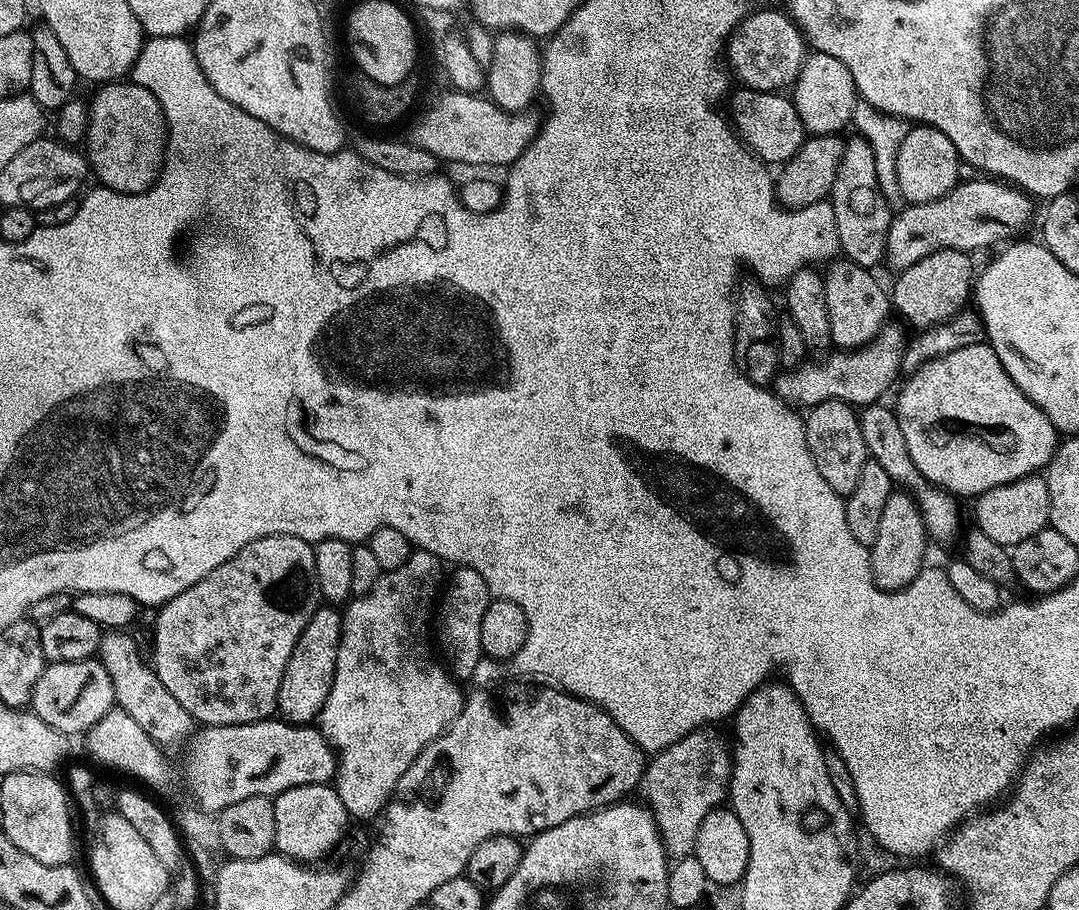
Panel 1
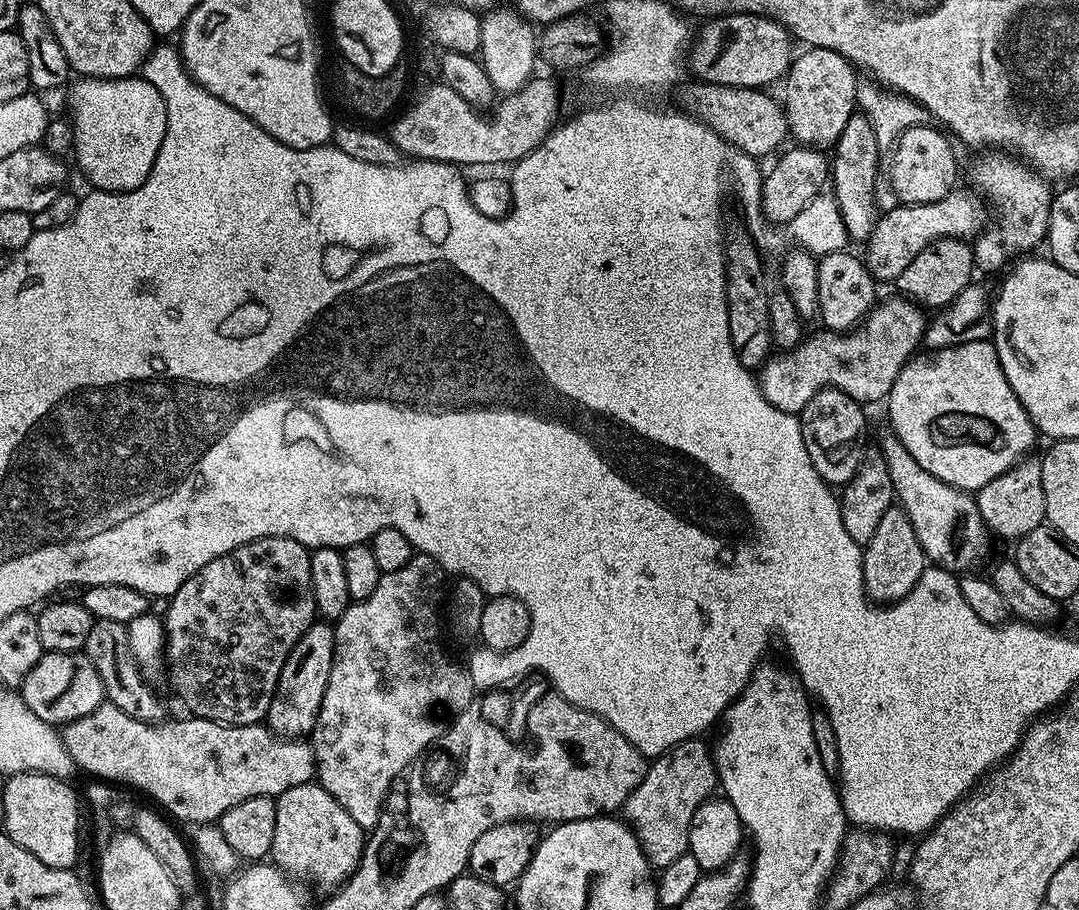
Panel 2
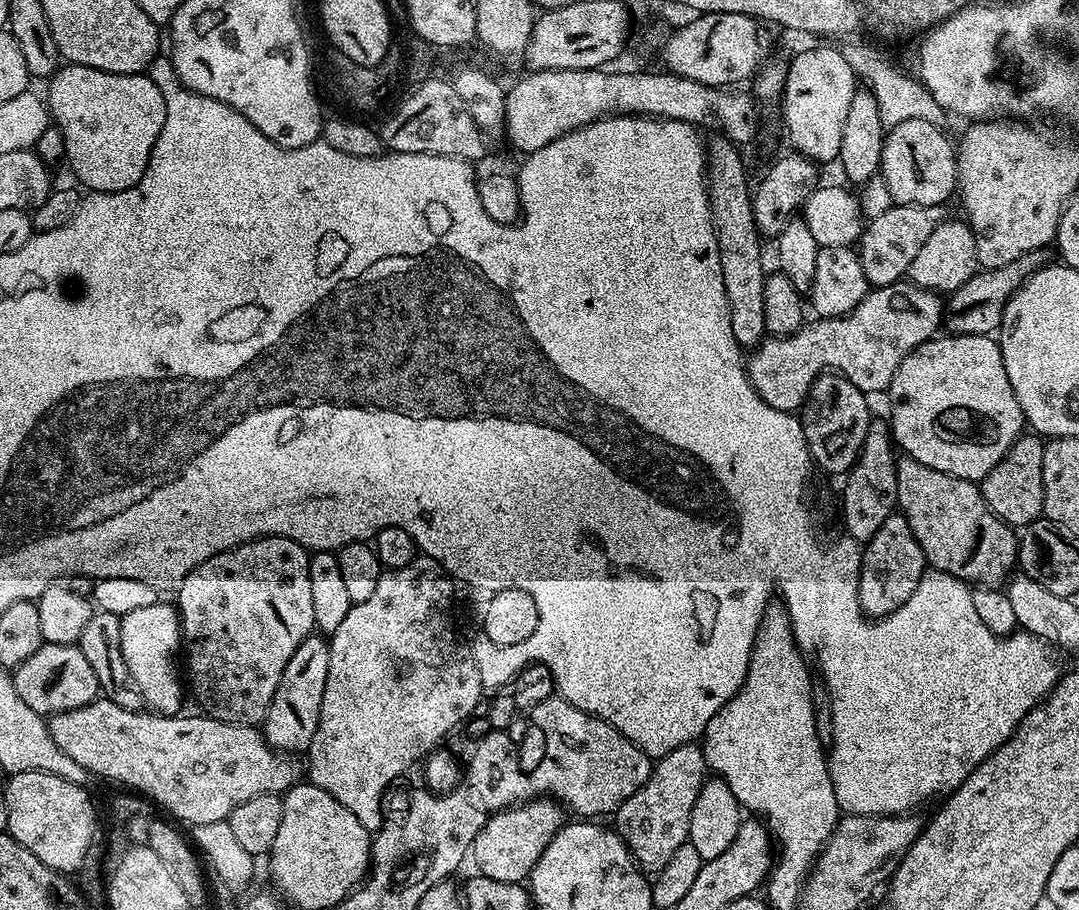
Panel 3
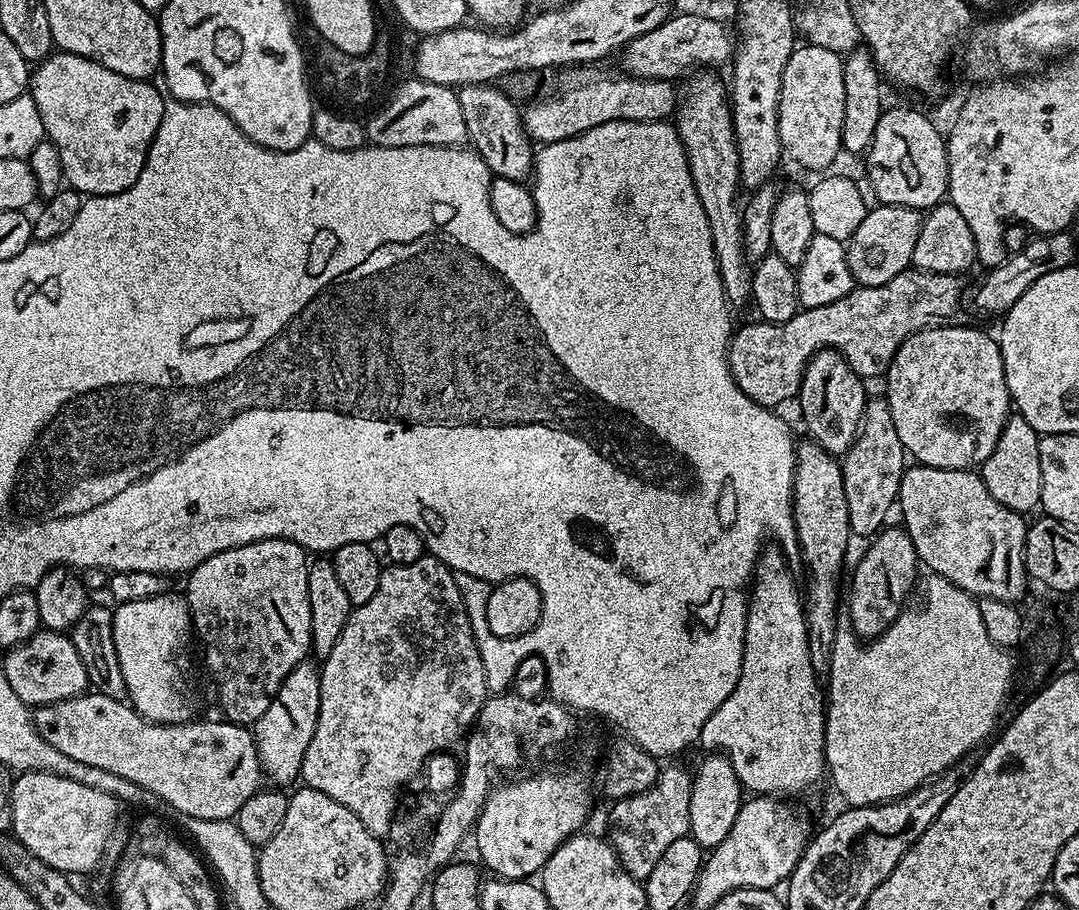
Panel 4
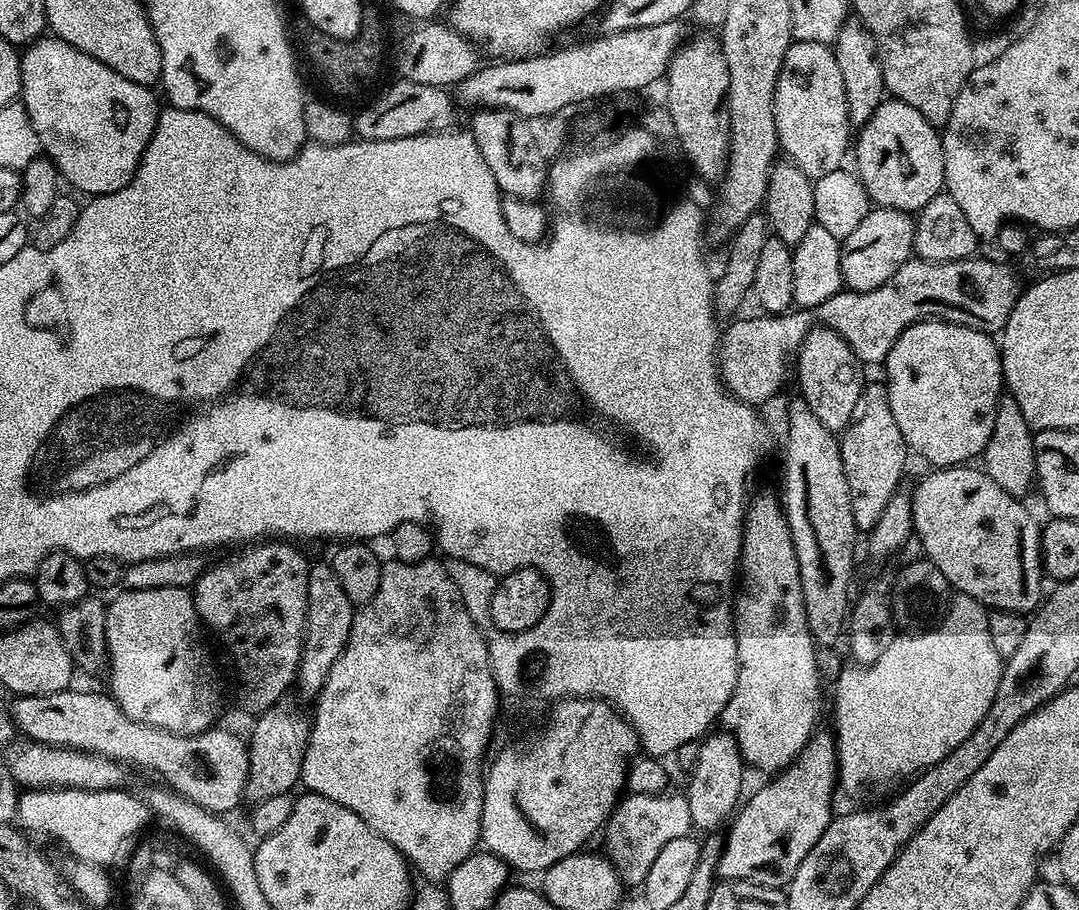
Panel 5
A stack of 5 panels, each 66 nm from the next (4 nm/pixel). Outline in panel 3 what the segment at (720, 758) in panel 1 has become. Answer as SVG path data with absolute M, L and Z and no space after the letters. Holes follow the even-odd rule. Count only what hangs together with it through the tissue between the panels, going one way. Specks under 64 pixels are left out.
M699 743L678 744L670 754L659 757L652 765L652 773L641 788L614 813L614 827L619 832L621 838L628 843L628 848L632 851L632 856L636 863L640 865L645 873L655 874L674 858L674 850L678 846L688 843L688 831L690 830L690 814L694 810L694 802L702 790L704 781L709 779L710 766L704 757L703 747Z

